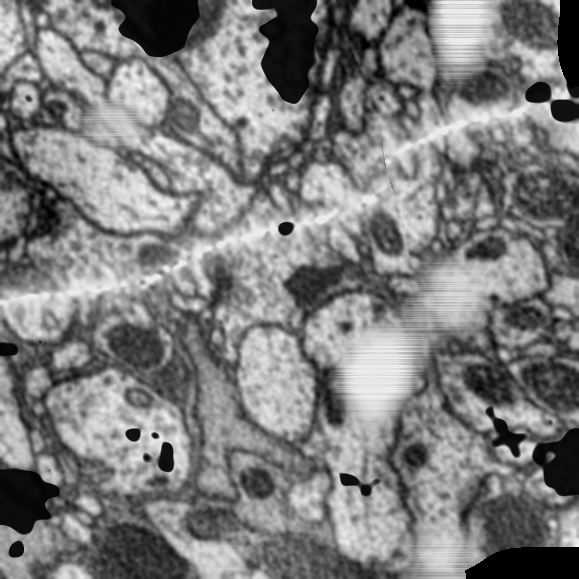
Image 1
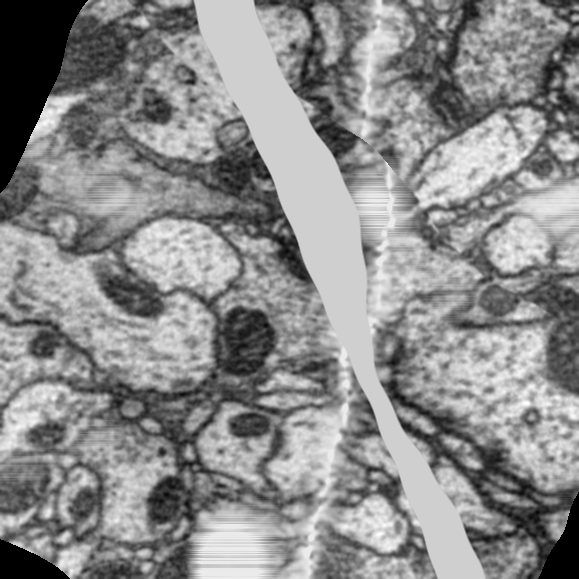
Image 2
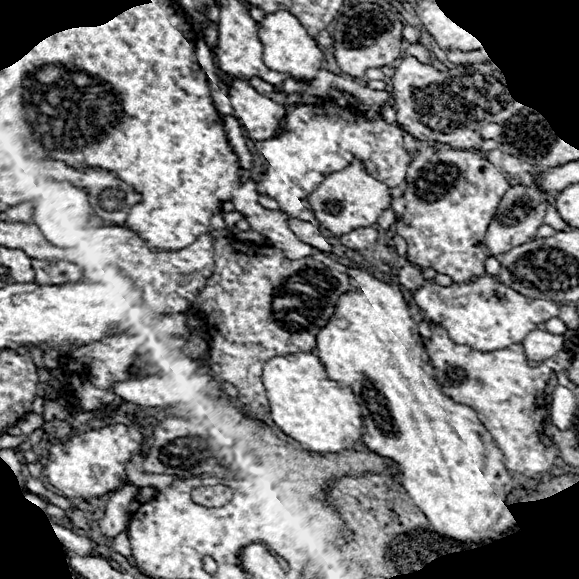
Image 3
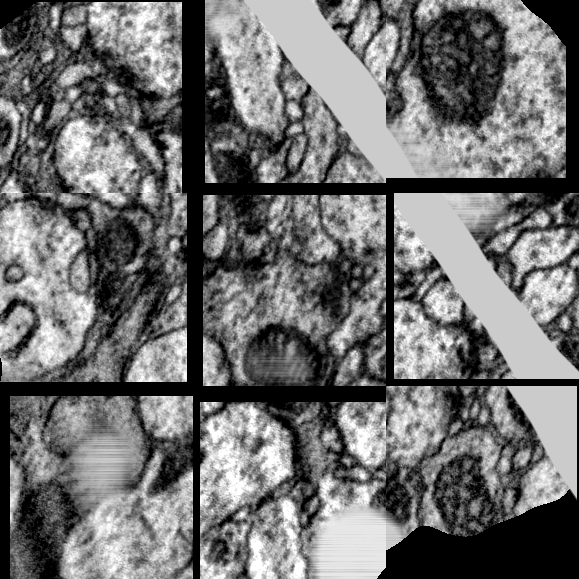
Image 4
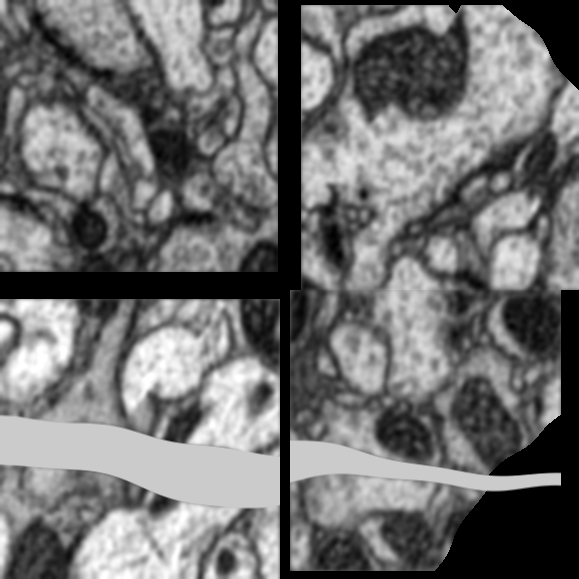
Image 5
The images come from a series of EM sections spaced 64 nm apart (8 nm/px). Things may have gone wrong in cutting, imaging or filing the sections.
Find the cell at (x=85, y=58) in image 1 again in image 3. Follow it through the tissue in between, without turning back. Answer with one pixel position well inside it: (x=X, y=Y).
(x=21, y=213)

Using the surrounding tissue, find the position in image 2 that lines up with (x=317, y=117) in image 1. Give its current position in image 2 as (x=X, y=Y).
(x=419, y=415)

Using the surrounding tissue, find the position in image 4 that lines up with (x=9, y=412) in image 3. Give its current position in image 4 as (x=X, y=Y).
(x=130, y=68)

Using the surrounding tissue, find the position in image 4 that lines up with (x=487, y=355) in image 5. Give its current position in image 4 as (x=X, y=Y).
(x=481, y=431)

